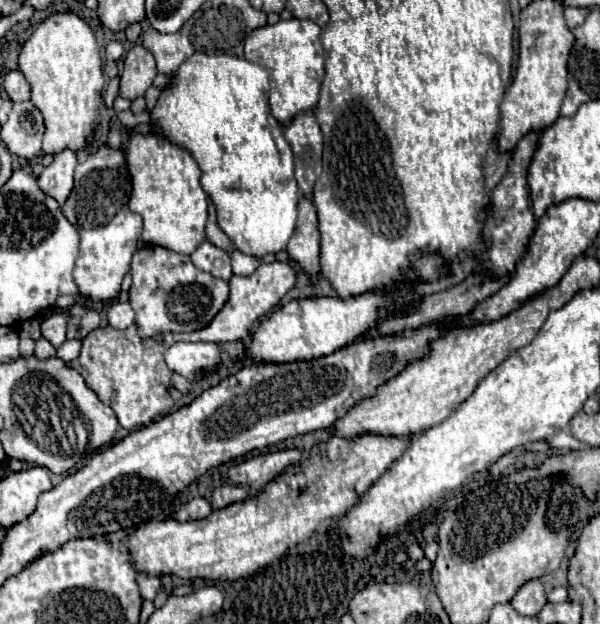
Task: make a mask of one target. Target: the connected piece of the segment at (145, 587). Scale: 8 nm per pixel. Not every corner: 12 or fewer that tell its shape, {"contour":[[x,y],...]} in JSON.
{"contour":[[137,576],[141,598],[153,600],[161,580]]}

